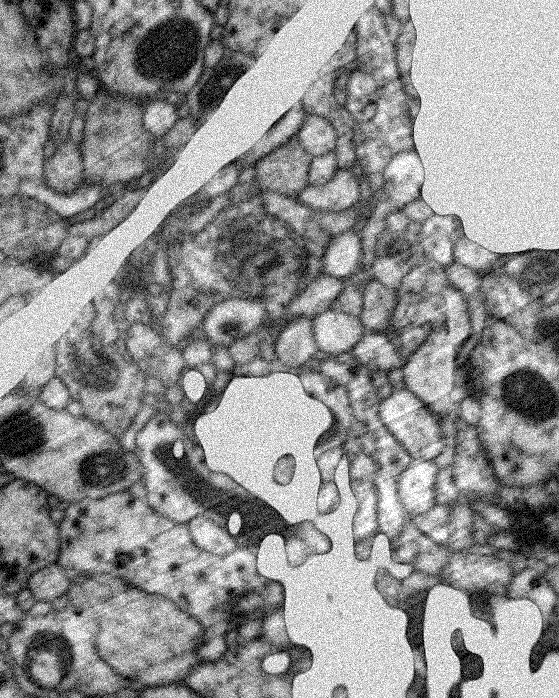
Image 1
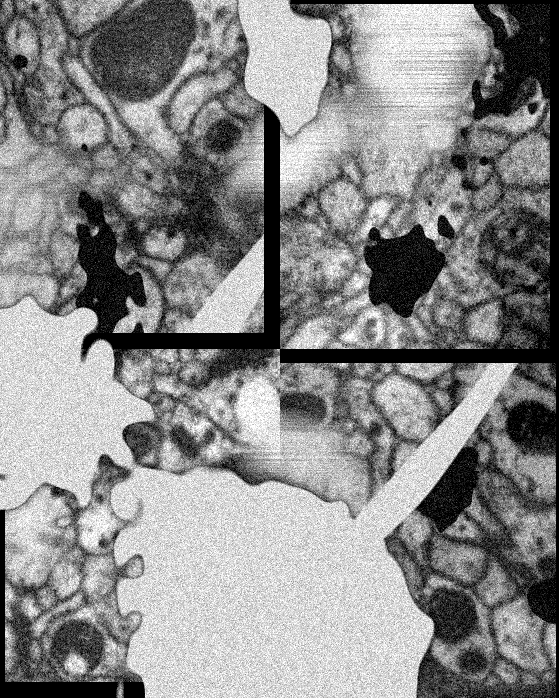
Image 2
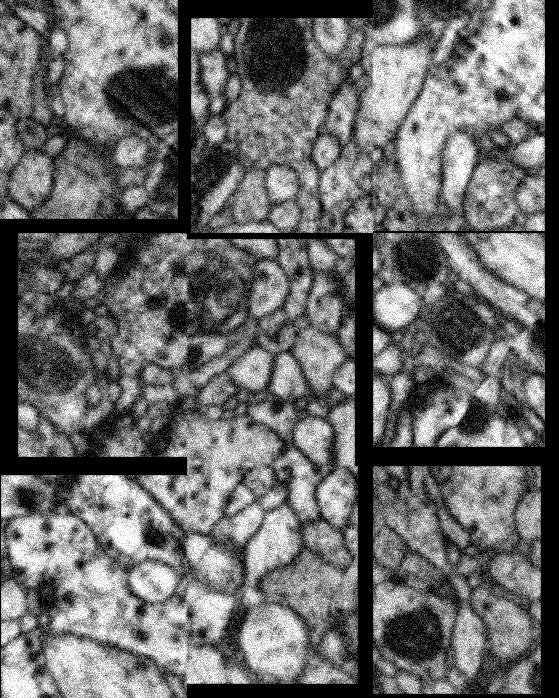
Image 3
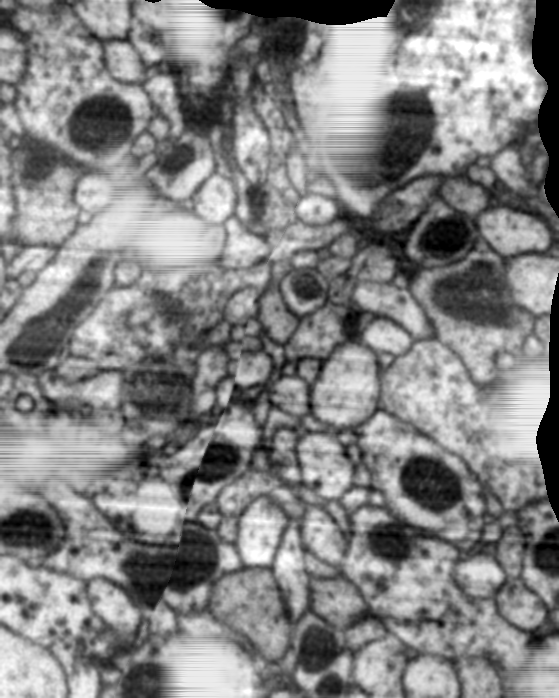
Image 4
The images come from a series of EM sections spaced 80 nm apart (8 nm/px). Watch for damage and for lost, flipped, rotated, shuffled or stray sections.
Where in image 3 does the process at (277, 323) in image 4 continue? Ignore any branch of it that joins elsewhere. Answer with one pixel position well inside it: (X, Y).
(321, 354)

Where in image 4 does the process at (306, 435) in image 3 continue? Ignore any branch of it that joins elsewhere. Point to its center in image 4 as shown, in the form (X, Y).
(327, 469)

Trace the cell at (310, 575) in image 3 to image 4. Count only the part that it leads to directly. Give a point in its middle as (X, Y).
(249, 600)

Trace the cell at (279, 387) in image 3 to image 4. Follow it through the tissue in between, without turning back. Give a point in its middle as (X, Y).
(292, 394)

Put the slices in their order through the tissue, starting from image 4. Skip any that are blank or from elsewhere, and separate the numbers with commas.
4, 2, 1, 3

